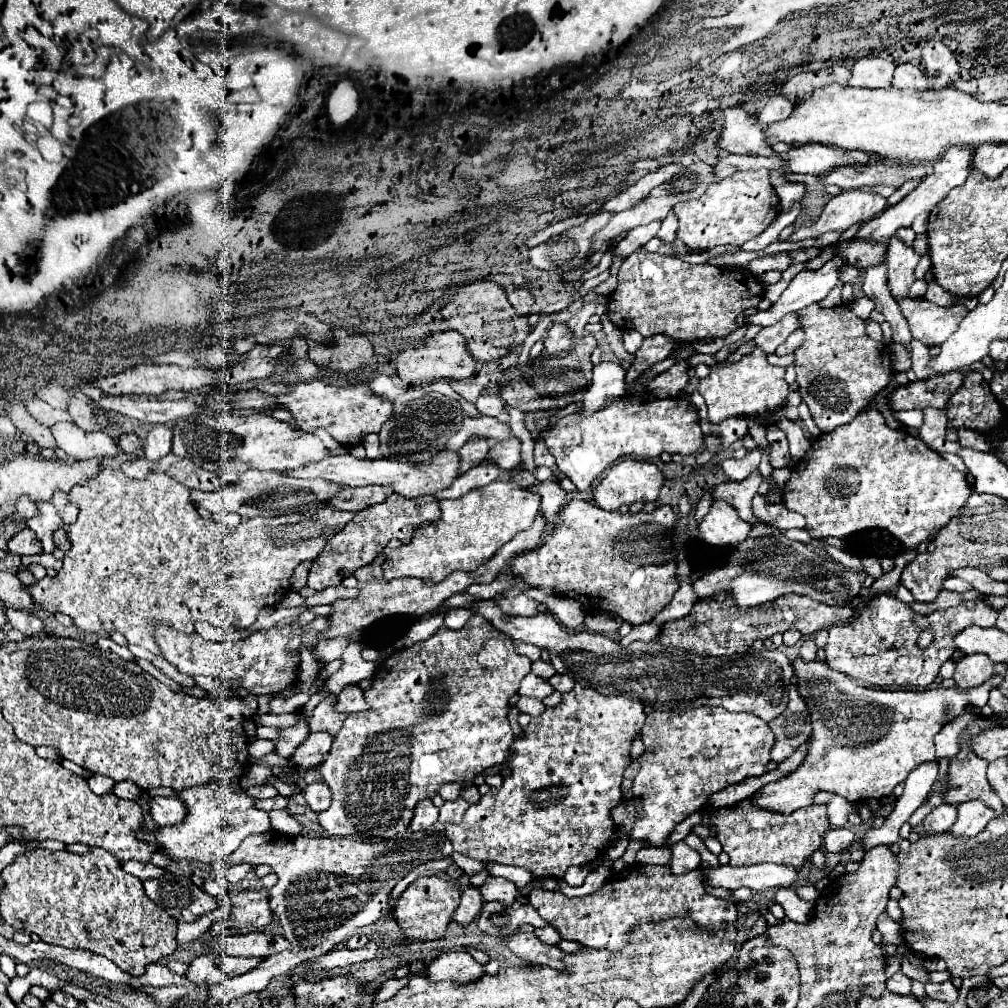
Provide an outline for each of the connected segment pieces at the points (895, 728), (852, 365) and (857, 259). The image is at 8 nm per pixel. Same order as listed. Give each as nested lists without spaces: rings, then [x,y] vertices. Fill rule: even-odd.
[[[797,656],[793,660],[793,668],[799,692],[809,704],[813,728],[827,728],[827,720],[823,720],[823,716],[871,716],[871,712],[879,712],[879,716],[883,716],[883,732],[875,732],[875,740],[863,738],[861,744],[839,744],[839,748],[815,752],[815,756],[807,756],[795,772],[773,784],[763,786],[753,796],[753,802],[757,806],[783,814],[791,814],[791,810],[809,806],[813,802],[815,792],[821,788],[851,802],[861,802],[863,798],[879,800],[891,796],[893,788],[899,782],[905,782],[905,778],[915,766],[935,758],[933,736],[943,728],[943,724],[963,714],[969,706],[983,708],[989,700],[989,690],[1003,680],[1003,676],[993,676],[991,680],[987,680],[987,684],[981,684],[979,688],[971,690],[873,690],[855,684],[849,676],[831,670],[821,660],[805,662]]]
[[[811,304],[799,312],[805,342],[795,350],[797,384],[803,402],[823,432],[831,432],[841,424],[849,424],[867,402],[891,382],[889,348],[865,334],[865,322],[857,318],[849,306],[821,308]]]
[[[841,242],[837,254],[845,256],[849,264],[857,266],[859,270],[867,270],[879,266],[887,260],[887,246],[889,244],[865,244],[865,242]]]

